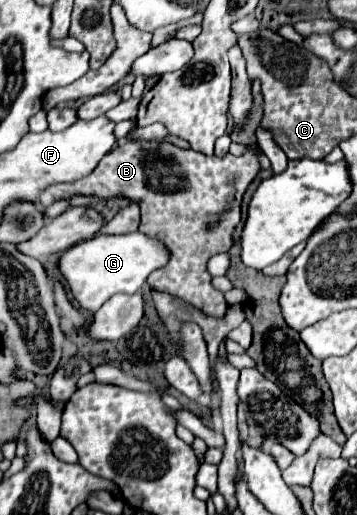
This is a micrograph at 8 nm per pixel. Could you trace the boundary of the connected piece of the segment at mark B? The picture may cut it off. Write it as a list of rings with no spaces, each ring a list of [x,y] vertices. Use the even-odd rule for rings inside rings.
[[[125,142],[103,156],[95,172],[79,182],[49,186],[39,196],[43,206],[57,200],[71,200],[77,194],[95,198],[123,196],[141,208],[139,230],[149,238],[161,240],[169,250],[169,262],[155,270],[147,284],[155,290],[165,290],[211,314],[225,314],[225,298],[211,286],[211,276],[205,268],[209,256],[227,252],[233,244],[233,232],[241,222],[241,198],[251,180],[259,172],[255,150],[249,148],[243,156],[227,154],[219,162],[211,162],[195,150],[181,150],[169,142]]]

